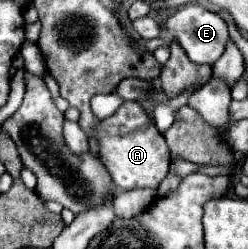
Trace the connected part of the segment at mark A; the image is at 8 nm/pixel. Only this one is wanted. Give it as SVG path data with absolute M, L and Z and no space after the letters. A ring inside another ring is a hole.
M123 102L111 118L97 124L97 146L101 152L99 160L119 190L157 188L169 172L171 162L165 138L139 102Z

